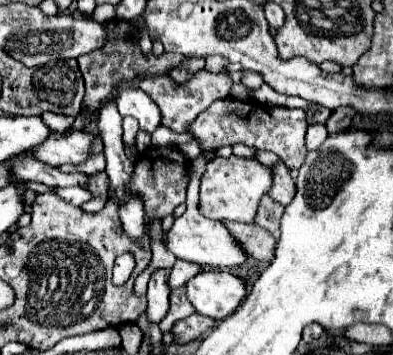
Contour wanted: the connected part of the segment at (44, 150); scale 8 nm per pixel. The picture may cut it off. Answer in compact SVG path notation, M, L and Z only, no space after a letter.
M51 130L49 136L29 152L35 160L45 162L49 166L63 166L63 164L81 164L89 156L89 148L93 142L93 134L69 130L69 132L55 132Z

